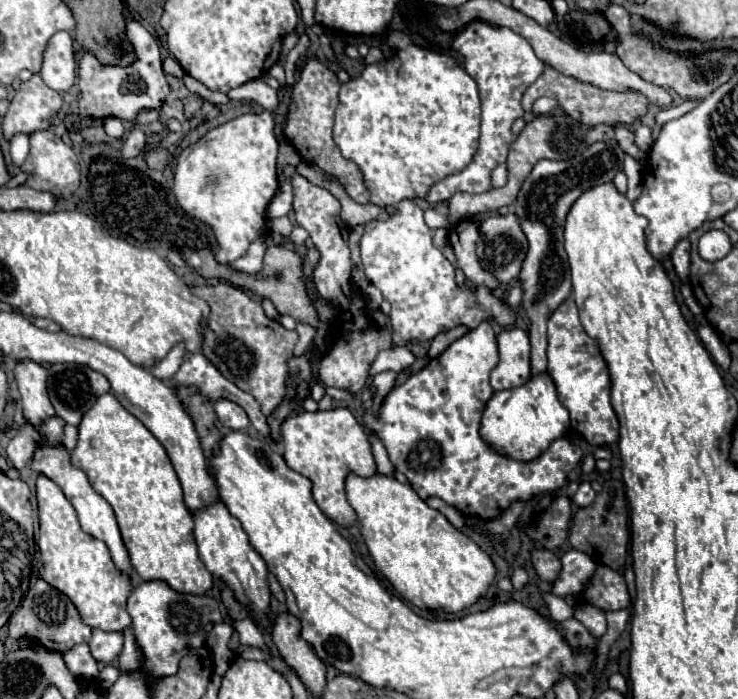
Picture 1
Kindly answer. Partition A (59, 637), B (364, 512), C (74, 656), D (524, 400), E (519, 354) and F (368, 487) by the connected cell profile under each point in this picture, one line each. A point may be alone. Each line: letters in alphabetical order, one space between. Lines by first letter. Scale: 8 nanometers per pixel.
A
B F
C
D
E

